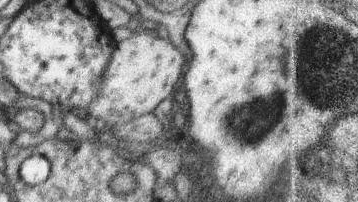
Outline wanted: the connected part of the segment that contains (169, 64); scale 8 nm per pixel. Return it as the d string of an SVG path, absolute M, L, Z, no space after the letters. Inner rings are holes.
M145 32L133 34L116 44L111 61L101 75L97 97L88 107L88 115L113 125L122 125L153 112L163 99L174 94L177 81L183 73L183 65L183 53L168 38Z

